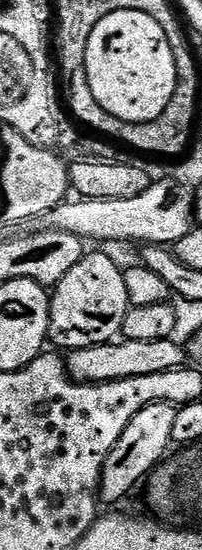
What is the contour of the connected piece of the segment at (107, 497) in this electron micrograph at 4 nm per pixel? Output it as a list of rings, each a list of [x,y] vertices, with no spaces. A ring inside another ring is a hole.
[[[154,402],[149,404],[129,424],[121,436],[118,445],[111,450],[110,457],[105,462],[103,481],[101,483],[101,498],[104,503],[119,502],[131,494],[131,489],[139,481],[146,479],[163,462],[167,449],[173,446],[173,424],[179,415],[178,409],[169,402]]]

